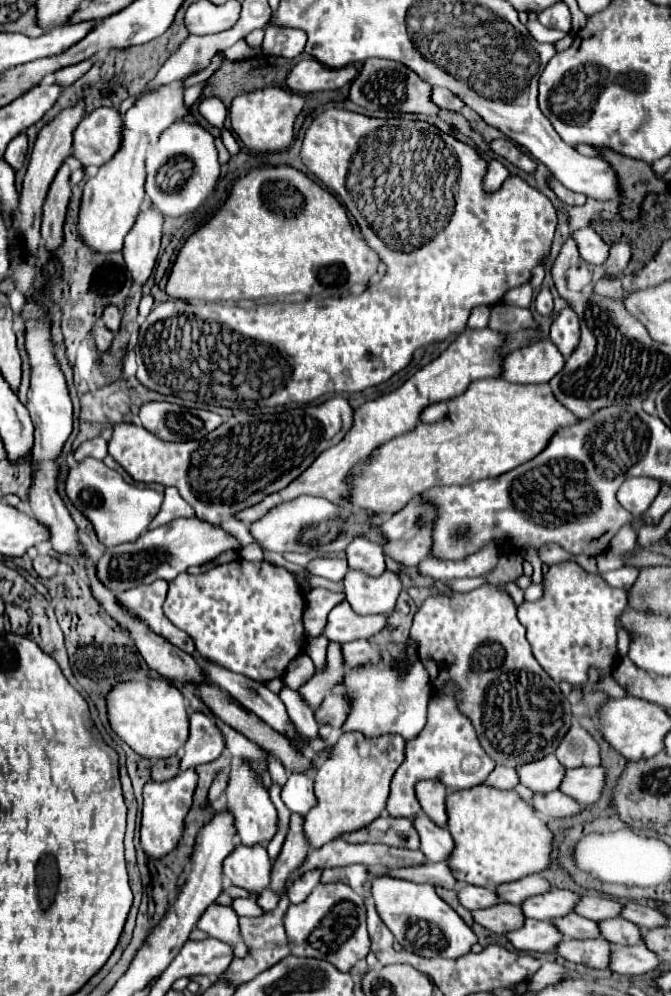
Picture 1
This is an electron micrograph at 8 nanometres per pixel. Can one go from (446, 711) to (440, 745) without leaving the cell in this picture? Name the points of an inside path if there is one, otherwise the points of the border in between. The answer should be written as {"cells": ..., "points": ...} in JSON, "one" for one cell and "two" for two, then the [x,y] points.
{"cells":"one","points":[[443,743]]}

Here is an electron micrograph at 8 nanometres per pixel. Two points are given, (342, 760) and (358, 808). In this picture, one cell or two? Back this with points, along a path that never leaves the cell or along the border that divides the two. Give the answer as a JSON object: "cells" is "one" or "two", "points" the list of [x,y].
{"cells":"one","points":[[354,784]]}

